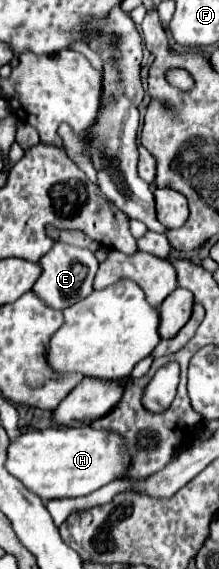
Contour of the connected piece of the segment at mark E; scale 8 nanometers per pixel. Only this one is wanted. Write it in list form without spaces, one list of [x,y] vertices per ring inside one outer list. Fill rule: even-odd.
[[[56,242],[50,252],[46,252],[40,258],[40,268],[42,274],[34,284],[34,292],[50,306],[56,310],[64,310],[70,304],[76,304],[78,300],[82,300],[84,296],[88,296],[92,292],[92,280],[94,274],[98,270],[98,260],[94,258],[94,254],[88,248],[76,248],[76,246],[68,246],[62,242]]]

